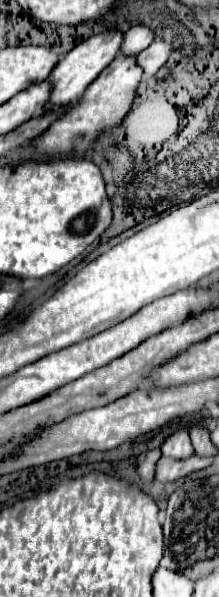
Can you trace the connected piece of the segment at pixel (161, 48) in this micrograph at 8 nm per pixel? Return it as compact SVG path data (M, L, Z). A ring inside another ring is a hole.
M155 40L149 48L145 48L139 56L137 56L137 64L143 68L143 72L147 76L155 76L157 70L167 62L169 58L169 44L165 40Z

